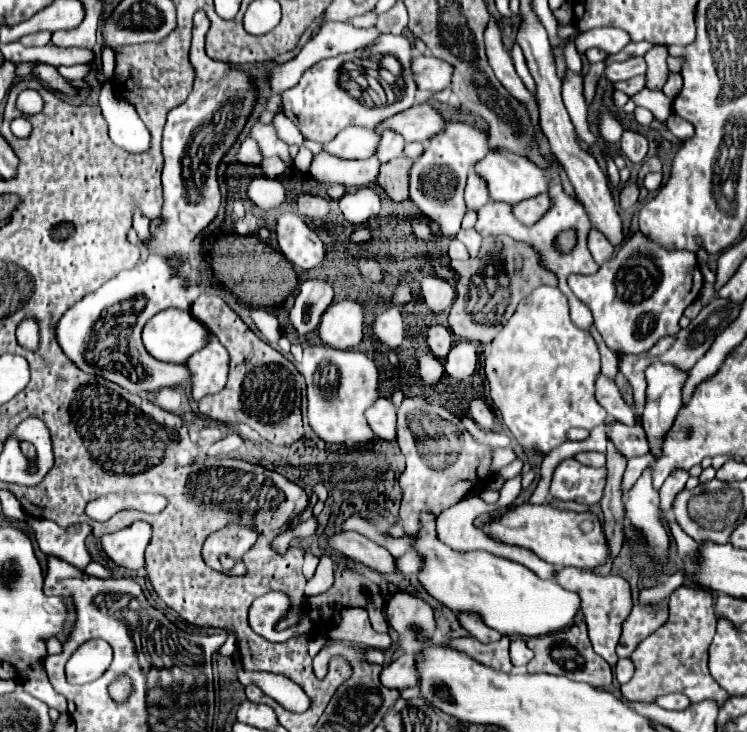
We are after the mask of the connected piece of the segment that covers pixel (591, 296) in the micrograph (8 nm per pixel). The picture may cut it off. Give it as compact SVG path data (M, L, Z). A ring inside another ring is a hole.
M638 230L596 274L574 274L568 278L568 284L592 310L594 324L612 352L640 354L650 350L662 336L680 330L678 320L686 306L698 298L704 278L694 252L662 248Z

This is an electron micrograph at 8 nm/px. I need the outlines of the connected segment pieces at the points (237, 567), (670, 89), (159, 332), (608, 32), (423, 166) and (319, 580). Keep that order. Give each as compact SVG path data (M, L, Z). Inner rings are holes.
M228 526L222 528L218 532L214 532L212 536L208 536L206 544L204 544L204 560L210 568L218 570L218 572L228 572L232 576L242 576L247 569L242 562L242 556L250 550L250 546L256 542L256 532L252 528L236 528ZM220 554L226 554L230 558L234 558L234 568L224 570L220 564Z
M669 72L667 80L667 96L674 99L682 88L682 77L680 74Z
M164 310L156 314L146 326L144 326L144 346L152 356L158 360L168 360L168 362L186 362L194 352L202 350L208 344L208 336L212 332L208 326L204 326L198 318L194 318L188 310Z
M596 28L582 32L574 42L580 54L584 54L588 48L600 48L608 54L616 54L630 42L630 36L620 28Z
M452 122L440 136L434 136L426 146L424 154L412 166L412 184L410 184L410 198L422 210L430 222L438 224L438 236L442 238L456 238L462 218L466 214L464 202L464 186L466 176L488 154L488 132L480 130L466 122Z
M322 556L314 576L306 584L306 594L308 596L322 594L332 586L332 582L334 582L334 560L330 556Z

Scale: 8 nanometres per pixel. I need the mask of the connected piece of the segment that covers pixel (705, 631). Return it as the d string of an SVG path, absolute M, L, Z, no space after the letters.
M680 586L668 598L670 616L664 626L660 626L652 636L642 640L630 660L634 662L634 676L628 684L622 684L622 696L628 702L648 702L652 704L658 696L680 692L690 698L692 704L702 700L714 700L718 708L730 698L708 672L708 648L716 634L714 616L714 596L700 586Z

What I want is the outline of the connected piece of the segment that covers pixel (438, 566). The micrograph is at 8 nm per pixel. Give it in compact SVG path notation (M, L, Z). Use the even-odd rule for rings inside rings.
M424 516L422 530L416 534L418 542L414 550L424 556L424 568L418 578L424 590L450 610L470 610L484 616L488 626L500 634L532 638L546 636L570 628L574 616L580 610L580 596L576 592L560 588L554 580L542 580L526 566L488 554L488 552L452 552L436 540L436 518Z

